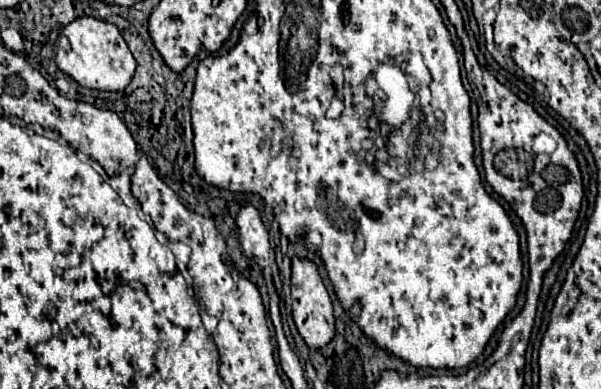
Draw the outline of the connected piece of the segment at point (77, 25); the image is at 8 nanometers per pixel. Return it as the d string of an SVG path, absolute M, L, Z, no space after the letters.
M80 17L66 25L62 29L62 35L68 37L70 51L56 47L56 65L82 87L100 91L122 91L132 81L136 61L116 25L94 17Z

